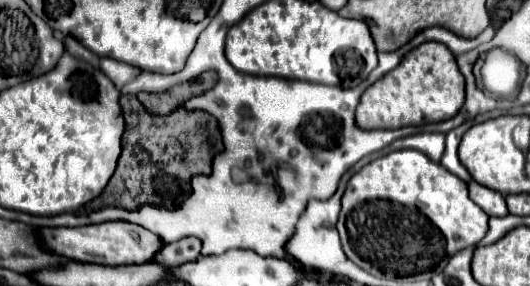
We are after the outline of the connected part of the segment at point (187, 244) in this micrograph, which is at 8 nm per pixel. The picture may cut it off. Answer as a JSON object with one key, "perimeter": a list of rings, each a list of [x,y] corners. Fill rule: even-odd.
{"perimeter":[[[185,237],[181,241],[165,245],[163,251],[159,255],[155,255],[153,261],[163,263],[165,267],[175,267],[175,265],[183,265],[187,261],[193,261],[199,255],[201,255],[201,241],[193,239],[193,237]]]}

